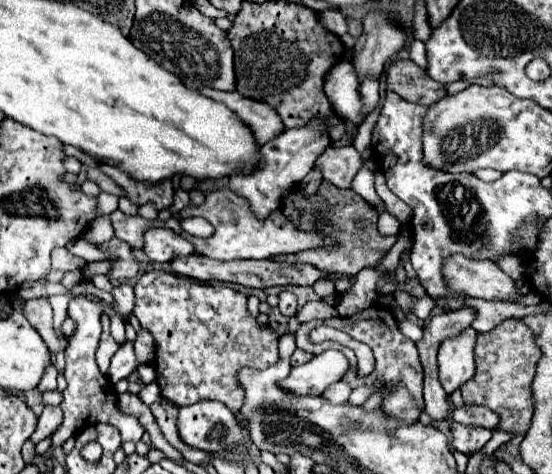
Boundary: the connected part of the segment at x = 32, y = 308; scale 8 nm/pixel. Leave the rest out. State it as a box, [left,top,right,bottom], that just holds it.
[23,298,55,336]

